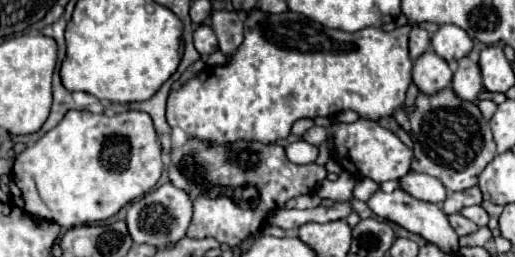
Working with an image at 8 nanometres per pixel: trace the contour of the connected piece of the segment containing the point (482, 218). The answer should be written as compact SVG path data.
M469 206L469 208L463 208L463 210L461 210L461 216L473 220L477 226L485 226L487 220L489 220L489 214L487 214L481 206Z

